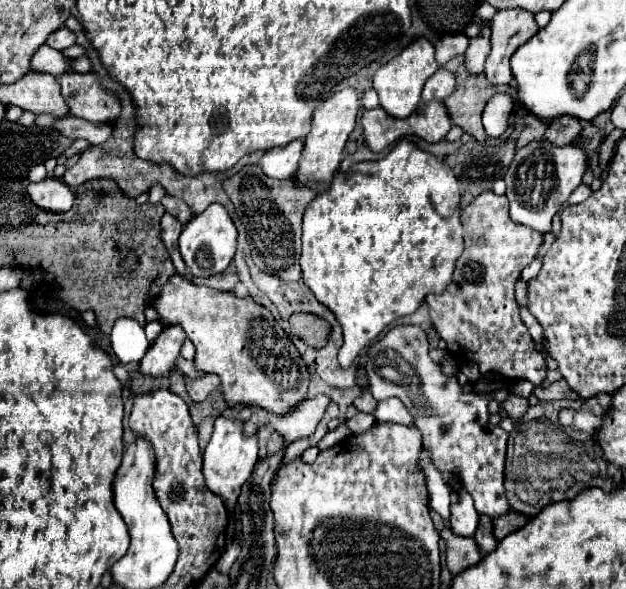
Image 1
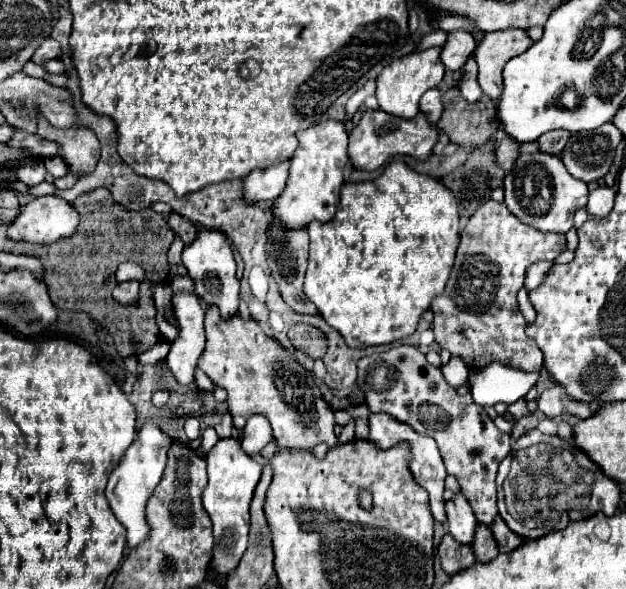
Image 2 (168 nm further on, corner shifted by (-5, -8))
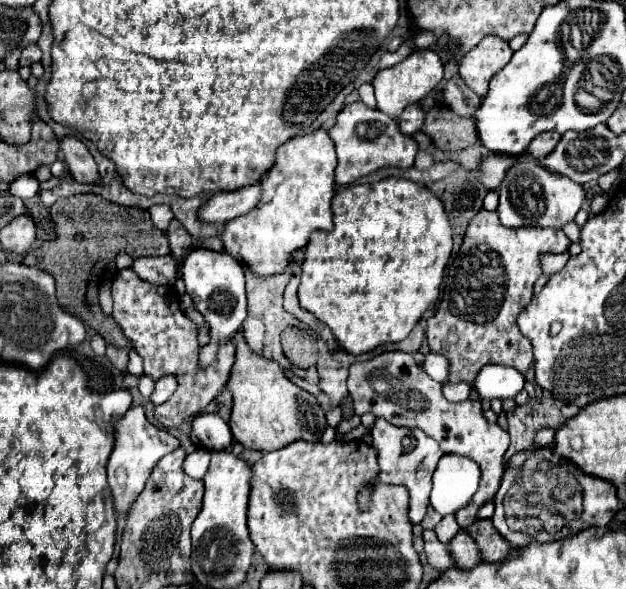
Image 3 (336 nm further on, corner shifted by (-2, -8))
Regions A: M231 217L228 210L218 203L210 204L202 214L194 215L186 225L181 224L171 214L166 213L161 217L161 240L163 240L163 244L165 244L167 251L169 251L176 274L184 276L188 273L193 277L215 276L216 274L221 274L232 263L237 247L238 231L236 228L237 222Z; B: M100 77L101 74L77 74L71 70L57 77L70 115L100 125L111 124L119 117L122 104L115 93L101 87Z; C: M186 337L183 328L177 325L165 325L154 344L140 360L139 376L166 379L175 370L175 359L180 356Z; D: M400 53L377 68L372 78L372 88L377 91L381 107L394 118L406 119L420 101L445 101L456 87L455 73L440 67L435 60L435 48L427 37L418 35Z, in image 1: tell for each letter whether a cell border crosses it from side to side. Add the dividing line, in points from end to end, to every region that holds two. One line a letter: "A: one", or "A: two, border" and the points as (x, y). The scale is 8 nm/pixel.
A: two, border (184, 225), (178, 235), (177, 246), (187, 272)
B: one
C: one
D: two, border (439, 66), (424, 82), (420, 95), (422, 100)

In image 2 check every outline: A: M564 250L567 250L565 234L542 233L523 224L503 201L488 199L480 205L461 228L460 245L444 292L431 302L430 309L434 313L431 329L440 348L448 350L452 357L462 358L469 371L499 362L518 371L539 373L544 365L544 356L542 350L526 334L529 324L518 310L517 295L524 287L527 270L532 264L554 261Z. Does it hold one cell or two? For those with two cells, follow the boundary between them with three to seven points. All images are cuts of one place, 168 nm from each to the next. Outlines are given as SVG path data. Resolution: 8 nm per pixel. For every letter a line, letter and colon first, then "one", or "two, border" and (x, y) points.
A: one

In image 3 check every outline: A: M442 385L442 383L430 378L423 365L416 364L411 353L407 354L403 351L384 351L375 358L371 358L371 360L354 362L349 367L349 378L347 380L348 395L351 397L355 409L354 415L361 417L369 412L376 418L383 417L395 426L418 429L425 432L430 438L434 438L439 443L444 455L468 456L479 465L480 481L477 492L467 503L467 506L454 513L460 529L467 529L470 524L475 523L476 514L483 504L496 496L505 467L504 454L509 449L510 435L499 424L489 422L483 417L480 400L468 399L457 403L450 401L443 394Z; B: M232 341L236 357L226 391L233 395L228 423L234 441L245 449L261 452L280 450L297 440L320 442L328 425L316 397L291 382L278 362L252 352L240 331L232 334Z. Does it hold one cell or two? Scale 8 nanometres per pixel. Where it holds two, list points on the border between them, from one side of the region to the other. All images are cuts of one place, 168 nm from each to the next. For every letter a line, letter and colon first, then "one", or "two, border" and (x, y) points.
A: one
B: one

